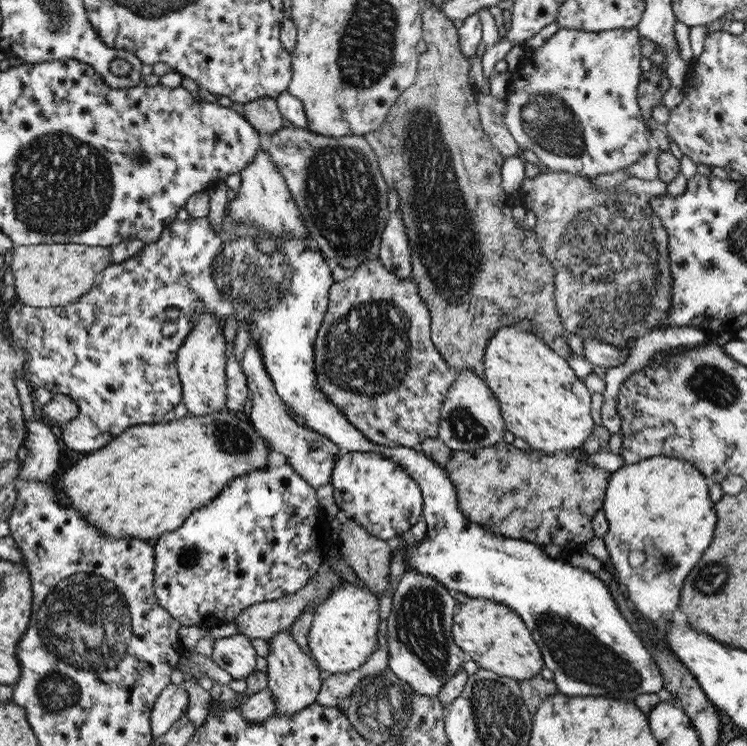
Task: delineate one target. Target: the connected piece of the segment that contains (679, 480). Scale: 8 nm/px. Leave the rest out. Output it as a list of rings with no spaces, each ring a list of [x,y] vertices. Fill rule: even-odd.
[[[652,457],[625,464],[611,473],[605,490],[602,508],[608,519],[608,532],[603,540],[610,555],[612,573],[626,586],[627,597],[634,603],[636,612],[661,632],[670,626],[672,614],[680,604],[680,590],[686,576],[712,542],[718,518],[709,486],[710,480],[689,462],[674,457]]]

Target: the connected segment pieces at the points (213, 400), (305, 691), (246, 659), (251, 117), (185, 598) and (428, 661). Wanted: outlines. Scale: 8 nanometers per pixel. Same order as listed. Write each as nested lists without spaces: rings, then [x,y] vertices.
[[[202,313],[196,321],[194,329],[188,333],[184,345],[177,353],[177,370],[180,372],[181,386],[184,388],[183,403],[188,407],[188,414],[192,416],[204,416],[218,412],[227,406],[227,376],[226,376],[226,346],[223,326],[214,313]]]
[[[286,630],[278,632],[268,639],[268,656],[267,660],[267,688],[274,698],[275,709],[273,715],[276,717],[290,717],[298,715],[301,710],[317,702],[318,694],[322,687],[322,678],[318,666],[298,646],[298,642],[294,642],[292,632]]]
[[[246,635],[215,639],[212,659],[232,678],[245,679],[256,671],[256,649]]]
[[[262,97],[246,103],[243,107],[244,118],[260,133],[273,134],[280,130],[283,116],[275,98]]]
[[[286,463],[278,467],[268,465],[266,468],[252,470],[238,478],[232,478],[222,493],[217,494],[209,505],[194,510],[180,528],[162,534],[161,540],[153,544],[156,547],[156,593],[160,603],[175,619],[178,619],[178,622],[182,623],[182,626],[198,626],[202,629],[209,629],[233,622],[238,614],[249,606],[259,602],[273,601],[284,597],[284,595],[298,592],[308,583],[310,577],[314,576],[326,557],[327,551],[324,549],[326,528],[328,528],[328,518],[320,507],[315,489],[309,486],[305,482],[305,478],[302,478],[302,475],[298,474],[290,464]]]
[[[406,569],[392,596],[392,609],[386,621],[388,668],[400,680],[418,692],[433,698],[446,681],[464,666],[464,653],[453,639],[453,618],[456,599],[436,579]]]

